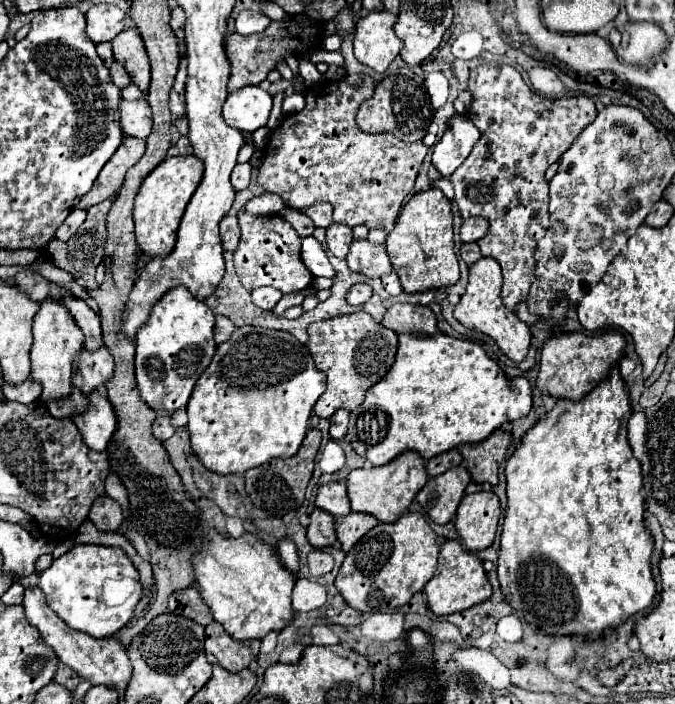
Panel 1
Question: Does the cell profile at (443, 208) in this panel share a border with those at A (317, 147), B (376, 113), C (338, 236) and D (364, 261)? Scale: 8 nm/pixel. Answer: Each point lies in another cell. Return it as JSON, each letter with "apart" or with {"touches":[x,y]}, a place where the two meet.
{"A":{"touches":[396,219]},"B":"apart","C":"apart","D":{"touches":[388,258]}}

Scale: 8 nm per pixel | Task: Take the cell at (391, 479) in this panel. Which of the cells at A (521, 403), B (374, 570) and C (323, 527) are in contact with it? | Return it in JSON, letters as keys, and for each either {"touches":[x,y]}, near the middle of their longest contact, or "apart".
{"A":{"touches":[397,456]},"B":{"touches":[395,520]},"C":"apart"}

